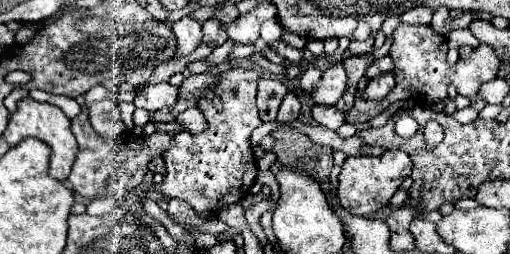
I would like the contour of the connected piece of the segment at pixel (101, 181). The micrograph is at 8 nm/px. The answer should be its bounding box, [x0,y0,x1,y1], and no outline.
[69,111,173,207]

